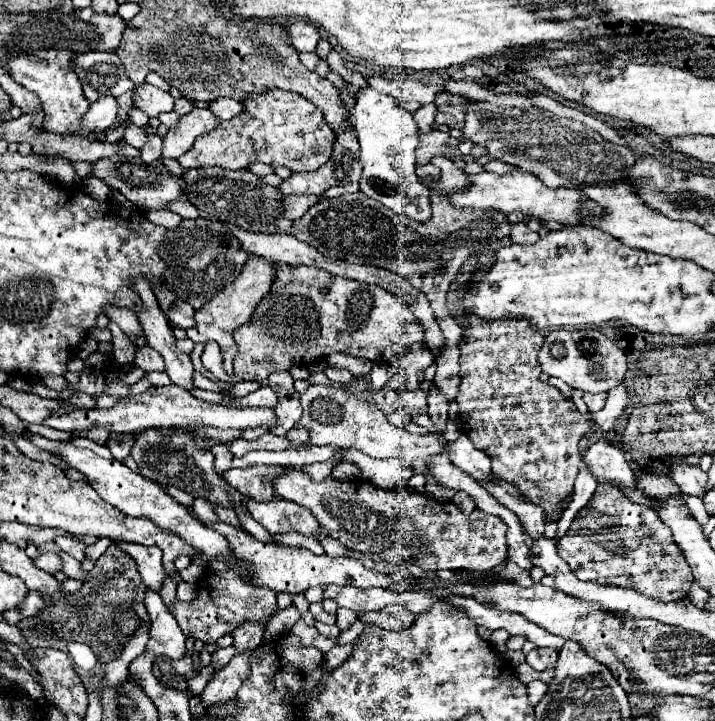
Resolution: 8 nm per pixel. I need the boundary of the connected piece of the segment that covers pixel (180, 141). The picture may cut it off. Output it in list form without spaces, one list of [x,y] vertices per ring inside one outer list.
[[[192,109],[190,113],[182,115],[178,119],[178,125],[172,127],[166,137],[162,137],[162,155],[160,161],[172,157],[178,159],[180,155],[184,155],[194,139],[206,131],[212,131],[220,121],[208,111],[208,109]]]

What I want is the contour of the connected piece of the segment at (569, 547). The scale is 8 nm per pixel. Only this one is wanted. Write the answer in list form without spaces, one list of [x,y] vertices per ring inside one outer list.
[[[598,483],[592,499],[578,511],[566,535],[556,543],[560,557],[582,581],[614,583],[664,603],[680,601],[688,595],[692,571],[674,543],[672,531],[652,507],[628,501],[614,485]]]

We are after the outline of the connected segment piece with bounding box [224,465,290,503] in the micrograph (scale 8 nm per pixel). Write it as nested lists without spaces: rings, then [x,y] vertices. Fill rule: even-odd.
[[[262,465],[262,467],[244,467],[244,469],[228,469],[224,473],[224,479],[228,485],[232,485],[242,495],[268,503],[274,497],[272,491],[272,475],[276,471],[288,471],[290,467],[280,465]]]

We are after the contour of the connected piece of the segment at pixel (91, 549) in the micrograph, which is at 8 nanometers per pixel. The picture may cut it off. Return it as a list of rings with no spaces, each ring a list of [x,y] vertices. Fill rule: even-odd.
[[[100,537],[94,545],[86,547],[86,560],[81,563],[81,567],[85,572],[90,572],[98,558],[106,551],[106,549],[112,544],[112,540],[107,537]]]

